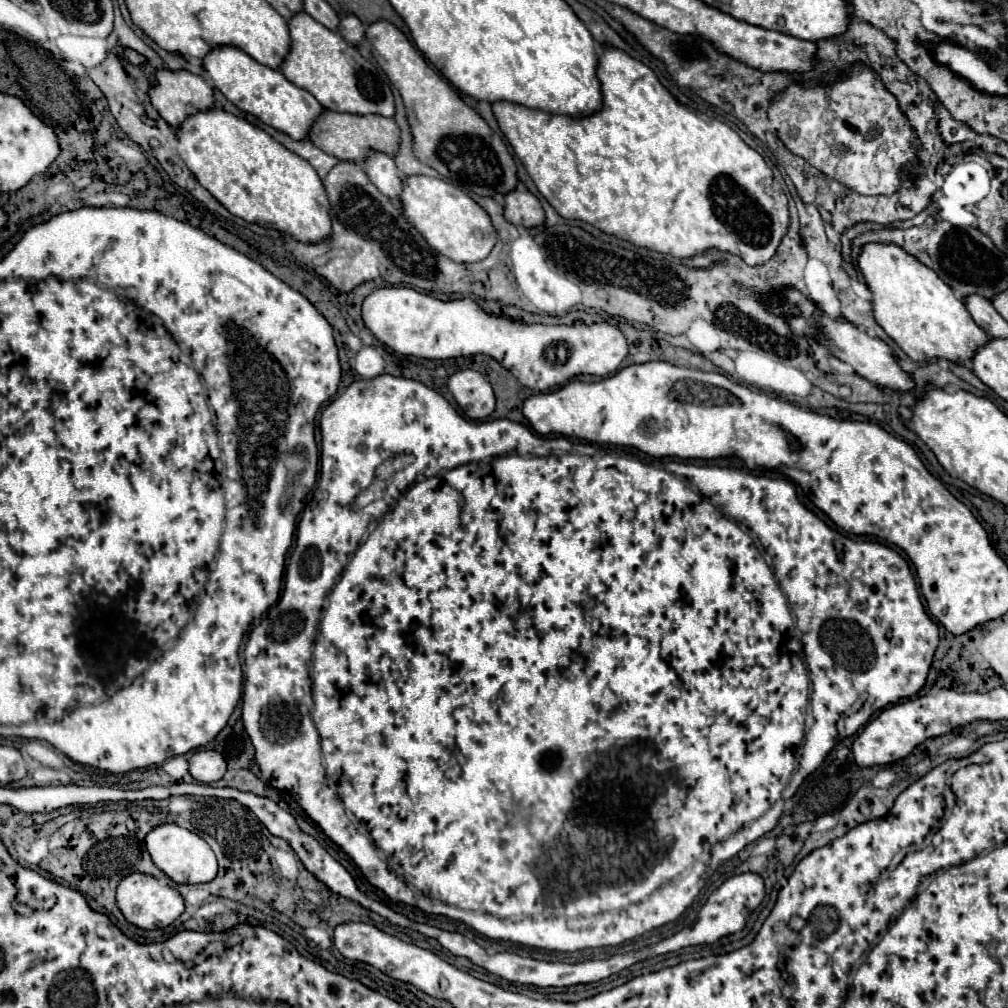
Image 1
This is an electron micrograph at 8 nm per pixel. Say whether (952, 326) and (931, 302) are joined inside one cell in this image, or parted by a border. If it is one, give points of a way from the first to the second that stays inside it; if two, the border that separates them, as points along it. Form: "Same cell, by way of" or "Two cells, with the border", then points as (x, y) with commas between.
Same cell, by way of (940, 317)

